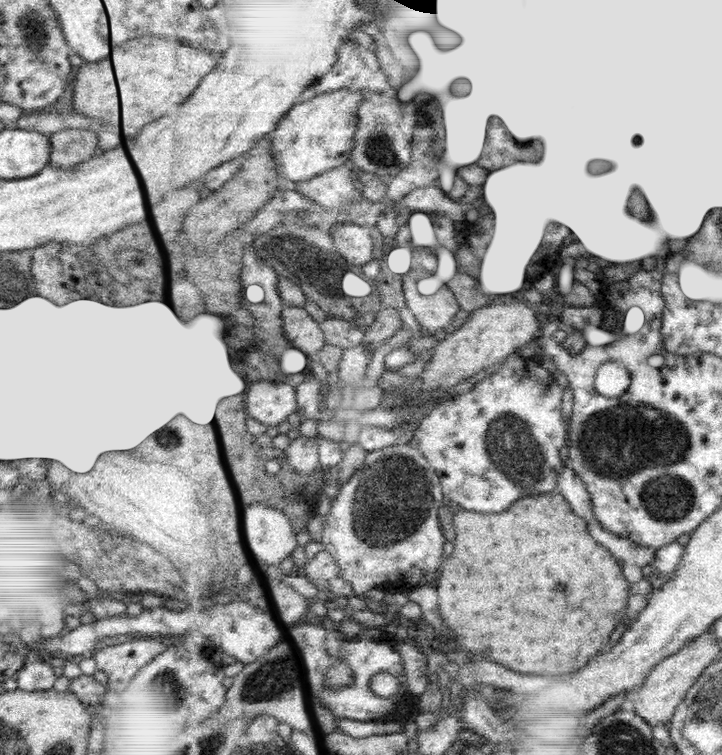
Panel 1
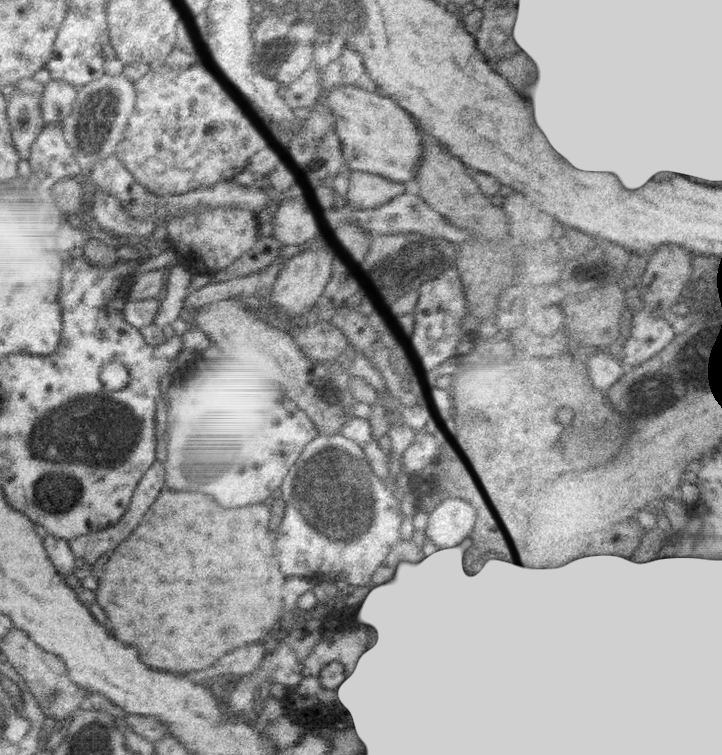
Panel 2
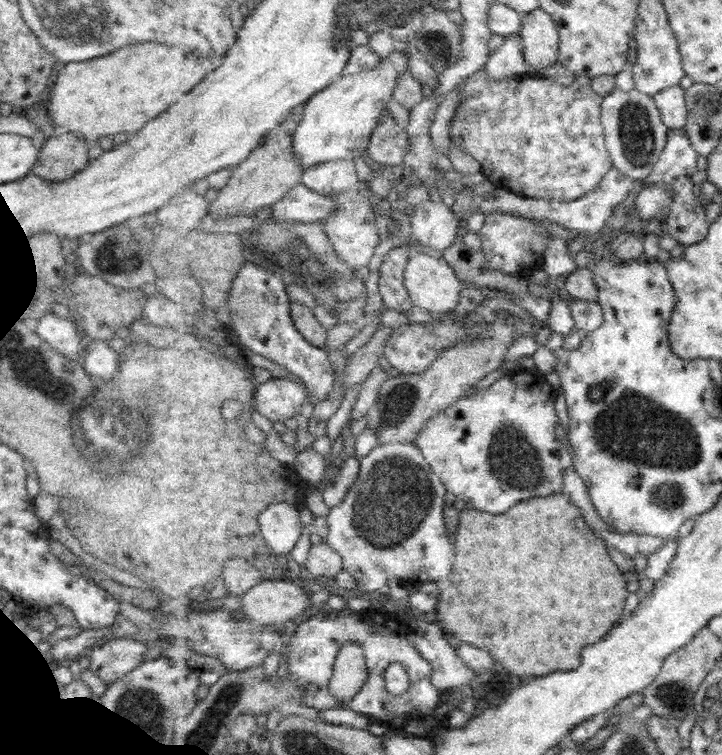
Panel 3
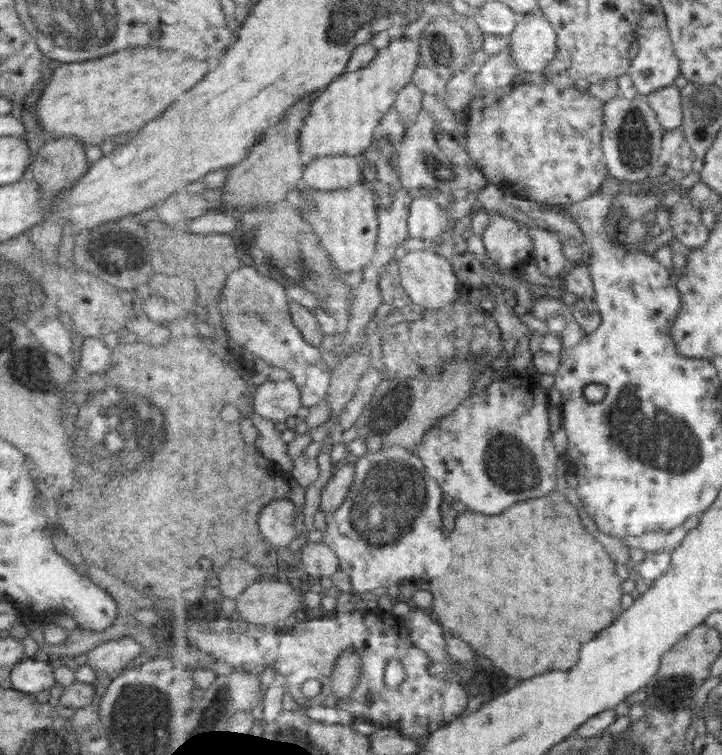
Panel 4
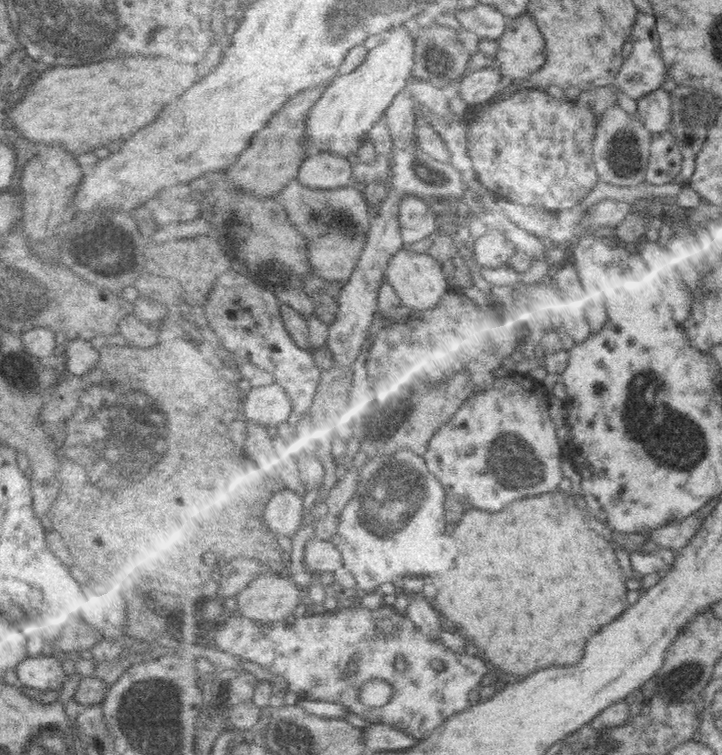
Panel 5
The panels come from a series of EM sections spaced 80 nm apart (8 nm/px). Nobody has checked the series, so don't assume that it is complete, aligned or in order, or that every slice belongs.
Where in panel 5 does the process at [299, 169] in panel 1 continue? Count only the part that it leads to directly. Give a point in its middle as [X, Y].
[354, 103]

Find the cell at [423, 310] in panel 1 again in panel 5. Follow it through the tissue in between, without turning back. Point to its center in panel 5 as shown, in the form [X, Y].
[419, 278]

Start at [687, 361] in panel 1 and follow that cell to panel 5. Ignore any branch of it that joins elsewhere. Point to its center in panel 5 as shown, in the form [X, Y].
[651, 436]

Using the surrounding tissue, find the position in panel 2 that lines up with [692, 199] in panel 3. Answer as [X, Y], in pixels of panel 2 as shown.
[36, 195]

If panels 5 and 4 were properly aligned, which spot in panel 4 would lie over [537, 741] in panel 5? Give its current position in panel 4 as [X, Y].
[530, 745]

